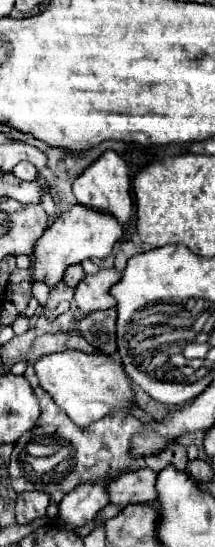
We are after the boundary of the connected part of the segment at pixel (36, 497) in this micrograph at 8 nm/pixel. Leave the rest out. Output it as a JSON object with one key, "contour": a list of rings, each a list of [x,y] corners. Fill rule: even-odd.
{"contour":[[[40,491],[22,493],[16,499],[16,519],[18,523],[32,523],[36,519],[42,519],[46,509],[50,505],[50,497]]]}

